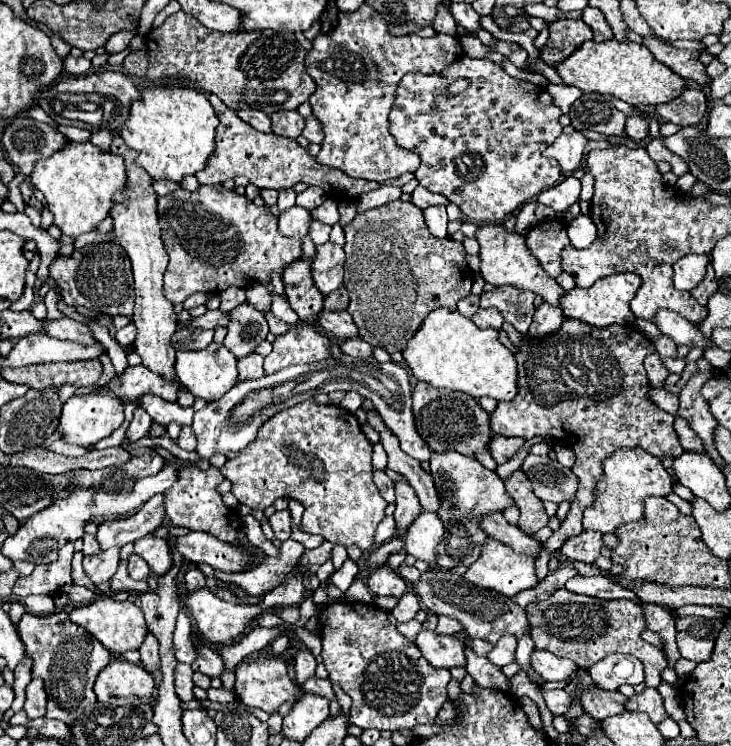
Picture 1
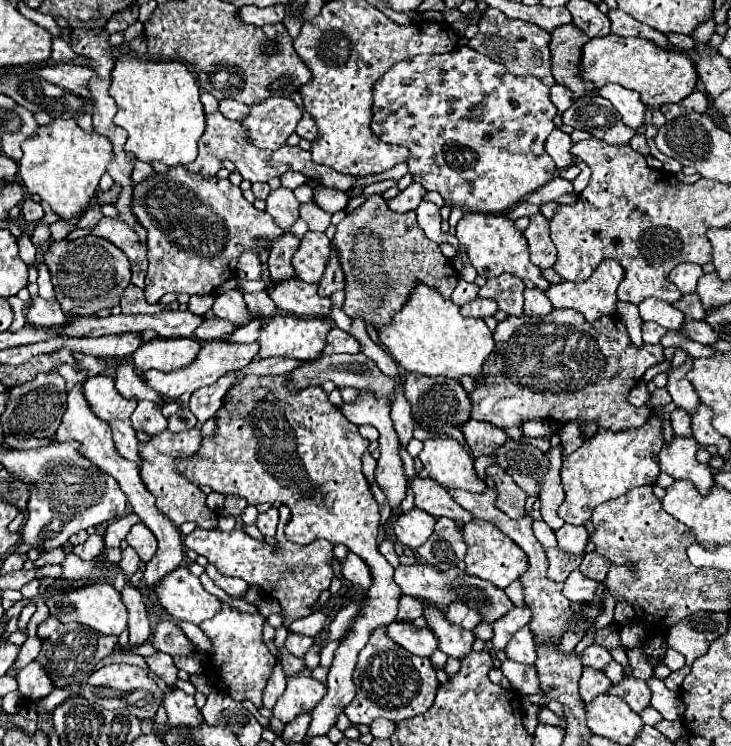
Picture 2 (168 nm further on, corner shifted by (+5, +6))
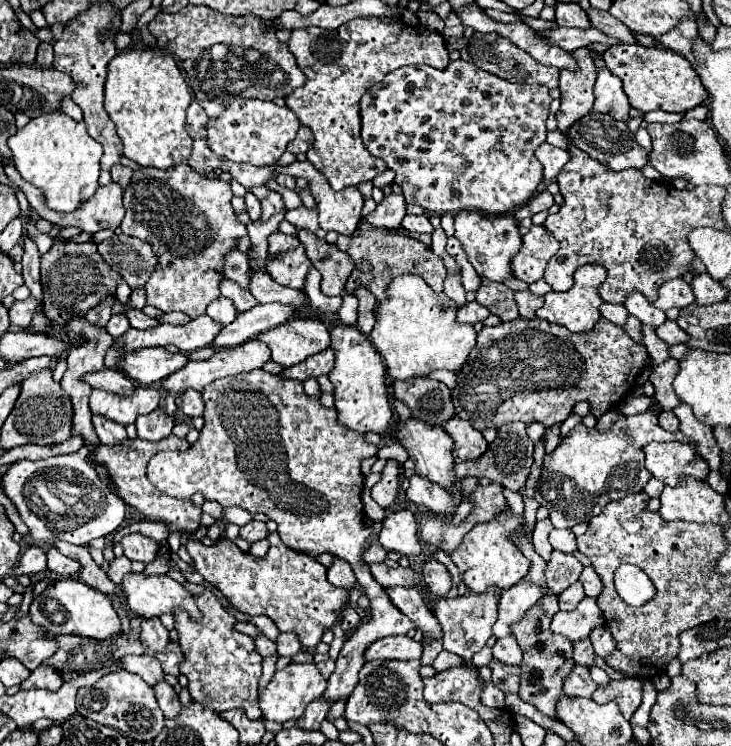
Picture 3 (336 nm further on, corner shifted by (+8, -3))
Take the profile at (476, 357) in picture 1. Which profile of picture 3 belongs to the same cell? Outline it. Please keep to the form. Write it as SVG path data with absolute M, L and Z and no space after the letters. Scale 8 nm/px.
M403 275L395 277L387 289L387 301L379 305L377 321L371 331L371 343L377 349L377 353L383 357L387 365L387 373L393 379L413 379L413 377L427 377L429 373L437 369L459 373L463 365L467 363L467 357L471 349L475 347L477 333L473 325L461 325L453 317L455 303L445 293L433 293L433 289L419 277L419 275Z

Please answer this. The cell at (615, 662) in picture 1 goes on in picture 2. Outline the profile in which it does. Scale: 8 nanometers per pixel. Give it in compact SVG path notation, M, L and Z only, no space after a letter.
M592 644L592 646L588 646L588 648L582 652L582 664L584 664L584 666L602 670L608 662L612 662L612 656L610 656L610 652L608 652L606 648L602 648L600 644Z

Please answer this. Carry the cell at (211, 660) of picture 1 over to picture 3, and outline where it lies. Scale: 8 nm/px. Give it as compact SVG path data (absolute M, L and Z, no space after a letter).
M159 617L143 619L143 623L141 623L141 637L139 639L141 639L143 647L147 647L153 653L165 651L165 647L171 643L169 631L161 625Z

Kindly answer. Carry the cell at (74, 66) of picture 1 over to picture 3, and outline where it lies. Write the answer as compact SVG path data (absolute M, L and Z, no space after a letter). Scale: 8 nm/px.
M41 43L37 51L37 63L41 67L51 67L53 65L53 47L51 43Z

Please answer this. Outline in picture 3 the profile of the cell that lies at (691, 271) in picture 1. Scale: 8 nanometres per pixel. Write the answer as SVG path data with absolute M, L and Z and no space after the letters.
M671 279L659 289L659 299L653 303L655 307L667 311L671 307L687 307L695 301L691 285L683 279Z

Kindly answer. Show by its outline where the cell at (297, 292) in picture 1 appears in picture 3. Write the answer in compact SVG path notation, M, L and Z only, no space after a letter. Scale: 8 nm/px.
M281 231L273 233L269 237L269 253L271 255L277 255L277 253L287 253L287 251L293 251L297 249L301 243L297 237L289 237L289 235L283 235Z

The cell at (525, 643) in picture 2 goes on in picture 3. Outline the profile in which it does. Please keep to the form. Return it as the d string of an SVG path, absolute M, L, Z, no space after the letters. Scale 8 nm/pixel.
M511 635L511 637L497 639L497 643L493 647L493 657L505 665L519 665L523 659L523 651L519 649L519 643Z

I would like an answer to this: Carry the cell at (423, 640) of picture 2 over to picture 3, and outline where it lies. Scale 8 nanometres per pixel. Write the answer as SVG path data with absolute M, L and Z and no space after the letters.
M397 635L397 637L383 637L375 641L367 651L365 651L365 661L371 659L421 659L423 645L413 641L407 635Z

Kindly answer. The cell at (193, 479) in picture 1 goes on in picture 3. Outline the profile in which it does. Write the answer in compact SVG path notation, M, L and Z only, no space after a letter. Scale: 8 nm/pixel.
M169 435L167 439L159 441L159 443L151 443L151 441L143 441L143 439L135 439L135 441L123 441L123 445L119 445L119 449L111 449L107 445L101 445L95 451L95 459L103 465L107 465L107 471L111 471L111 479L117 485L117 495L127 501L129 505L133 505L139 513L143 513L147 519L151 521L161 521L165 523L171 531L179 531L179 533L193 533L199 529L199 507L195 507L191 501L185 499L175 499L169 497L165 493L159 493L159 489L155 485L149 483L147 475L145 475L145 467L149 457L153 457L159 451L165 449L177 449L177 451L185 451L189 449L187 439L179 439L175 435Z

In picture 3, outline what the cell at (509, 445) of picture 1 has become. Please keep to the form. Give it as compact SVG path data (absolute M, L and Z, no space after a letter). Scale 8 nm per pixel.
M455 417L453 421L449 421L447 425L443 425L443 429L451 435L451 439L455 441L455 461L463 463L463 461L475 461L479 459L485 451L487 451L487 441L485 437L473 429L473 425L469 421L463 421L459 417Z

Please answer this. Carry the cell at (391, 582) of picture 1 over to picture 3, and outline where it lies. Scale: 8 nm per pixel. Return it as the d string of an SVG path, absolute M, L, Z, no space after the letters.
M337 557L333 561L333 565L327 569L327 579L335 587L345 587L345 589L357 587L357 581L355 581L351 565L347 565L347 561L339 561Z

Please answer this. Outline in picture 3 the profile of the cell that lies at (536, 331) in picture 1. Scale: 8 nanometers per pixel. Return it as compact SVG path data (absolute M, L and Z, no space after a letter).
M517 291L517 293L515 293L515 301L517 301L517 305L519 305L519 315L521 315L523 319L535 319L537 309L545 303L543 297L533 295L531 291Z

